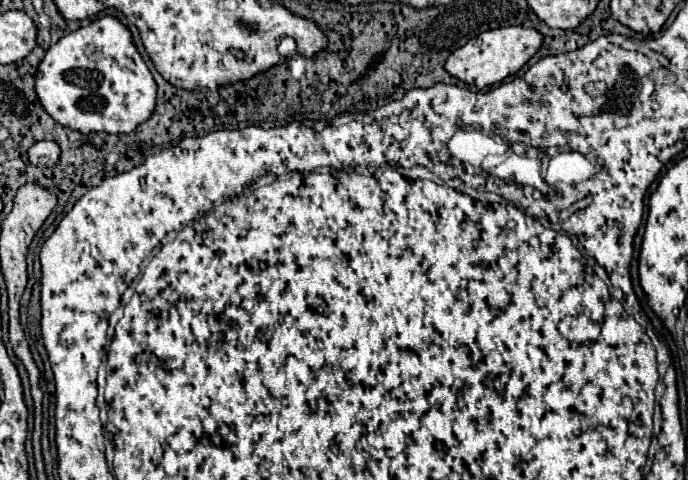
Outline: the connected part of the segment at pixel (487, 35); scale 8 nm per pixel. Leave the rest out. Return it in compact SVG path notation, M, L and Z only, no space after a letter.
M525 26L495 28L471 38L463 48L455 50L447 58L445 68L451 76L463 80L465 84L485 88L503 82L507 76L517 74L523 68L523 64L527 64L529 58L541 48L541 44L543 44L543 34L535 28L525 28Z

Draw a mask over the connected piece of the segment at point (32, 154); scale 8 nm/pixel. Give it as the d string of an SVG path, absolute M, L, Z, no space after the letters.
M53 140L35 142L29 148L29 162L33 166L55 166L59 160L59 146Z

